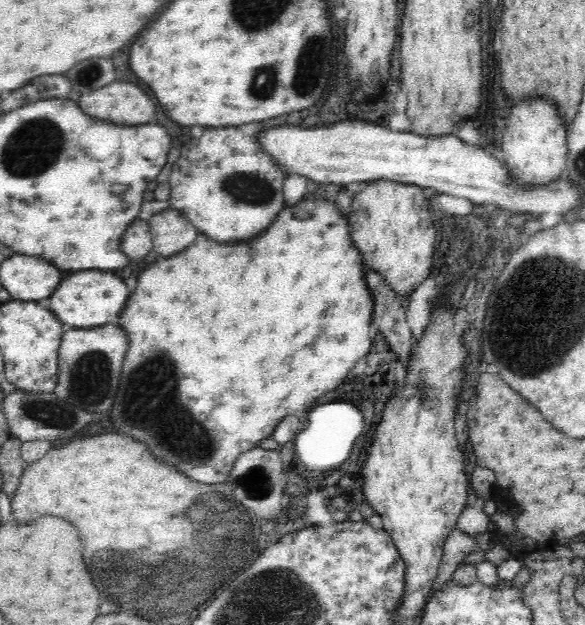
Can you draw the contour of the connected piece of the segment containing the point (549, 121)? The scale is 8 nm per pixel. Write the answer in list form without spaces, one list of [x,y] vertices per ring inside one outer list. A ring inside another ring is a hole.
[[[526,100],[512,108],[504,129],[502,140],[502,152],[504,162],[507,162],[507,170],[510,170],[511,178],[516,183],[524,184],[524,187],[544,187],[552,183],[553,179],[563,178],[567,161],[568,127],[564,120],[560,119],[559,107],[555,102],[548,100]]]

